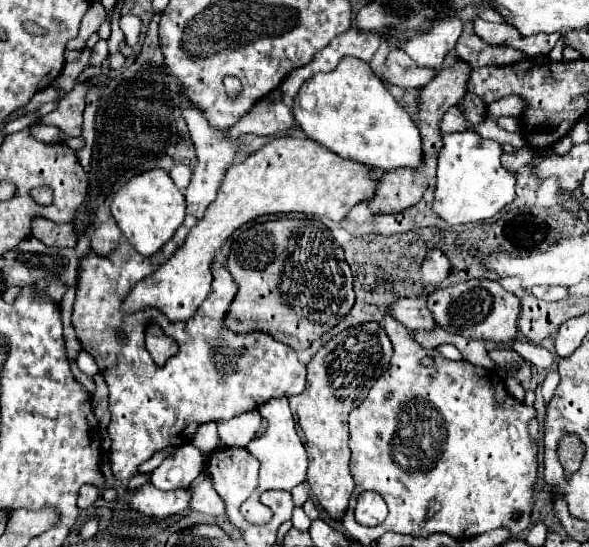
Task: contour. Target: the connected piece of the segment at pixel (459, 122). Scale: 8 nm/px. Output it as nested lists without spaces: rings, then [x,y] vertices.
[[[450,108],[440,124],[440,132],[458,132],[458,130],[472,130],[468,128],[468,124],[464,124],[464,118],[460,116],[460,112],[456,112],[456,108]]]

